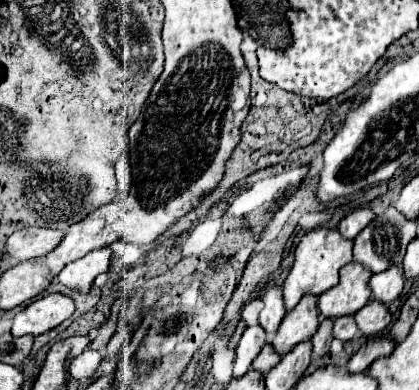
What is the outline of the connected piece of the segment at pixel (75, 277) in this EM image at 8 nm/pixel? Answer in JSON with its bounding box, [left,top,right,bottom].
[58,247,112,293]

